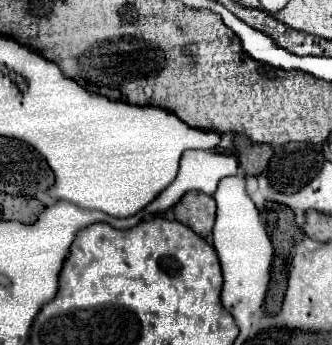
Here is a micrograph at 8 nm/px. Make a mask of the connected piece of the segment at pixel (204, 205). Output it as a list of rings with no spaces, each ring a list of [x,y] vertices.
[[[189,192],[173,208],[175,220],[191,226],[199,236],[207,238],[215,224],[215,200],[203,192]]]

